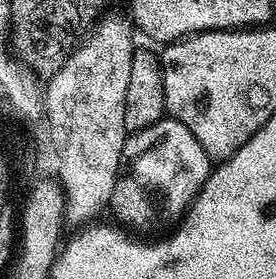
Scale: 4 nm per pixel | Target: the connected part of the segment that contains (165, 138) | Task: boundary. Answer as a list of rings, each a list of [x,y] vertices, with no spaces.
[[[173,118],[157,120],[152,126],[127,135],[122,154],[126,158],[138,157],[130,173],[119,178],[114,187],[112,209],[118,214],[119,221],[150,220],[158,204],[162,204],[168,215],[179,217],[198,196],[198,191],[212,171],[211,158],[204,146],[196,142],[196,134]]]

